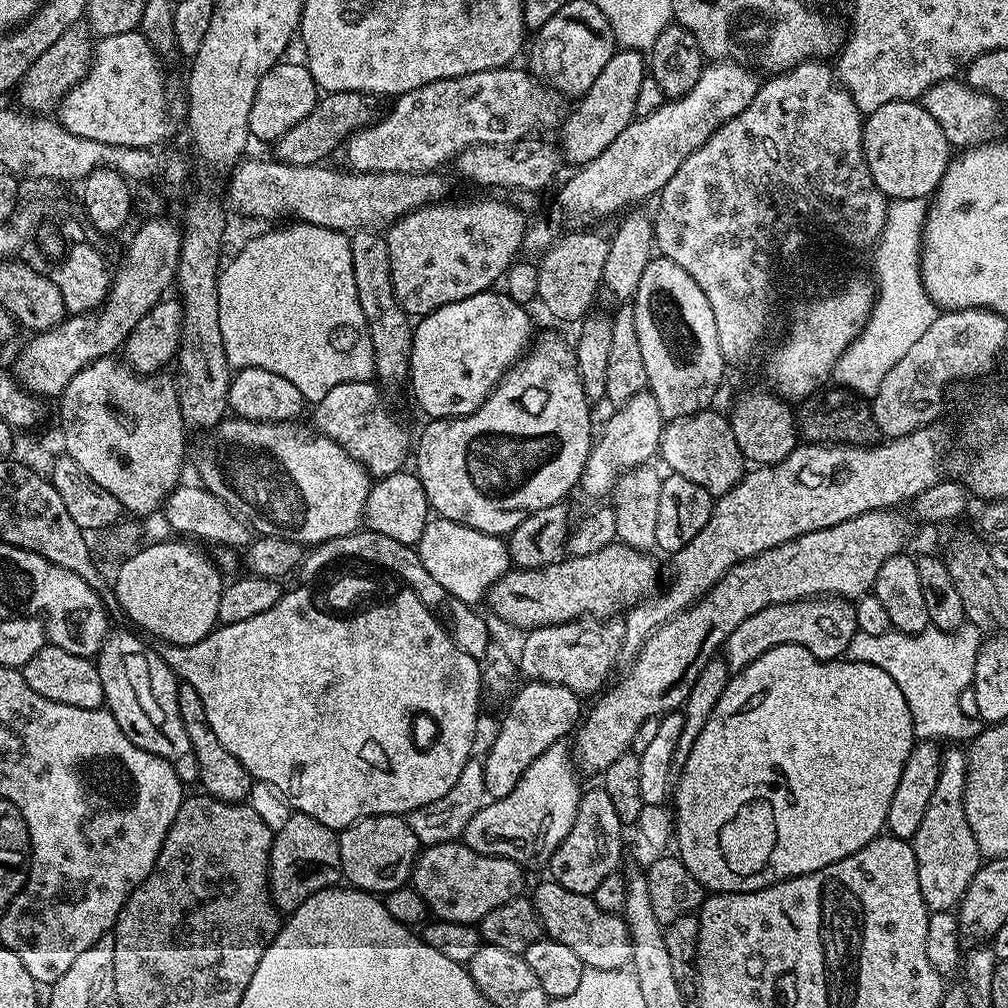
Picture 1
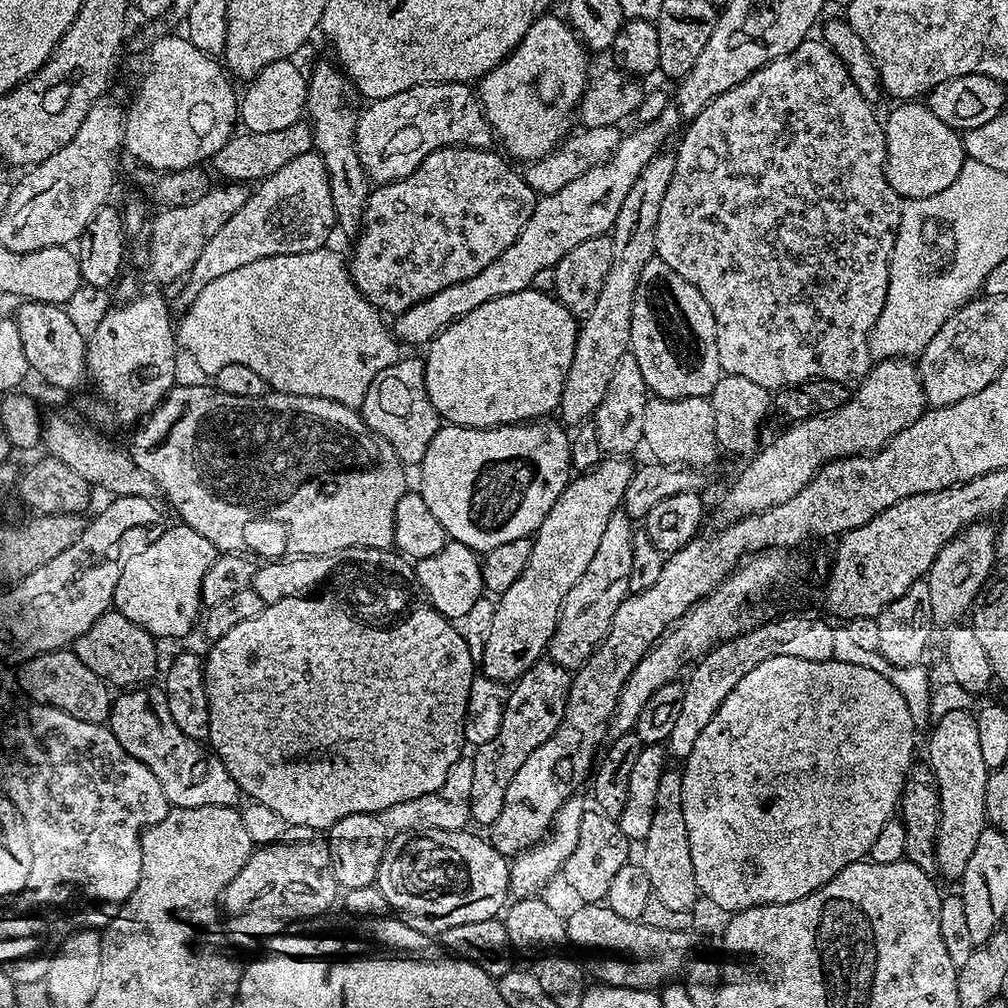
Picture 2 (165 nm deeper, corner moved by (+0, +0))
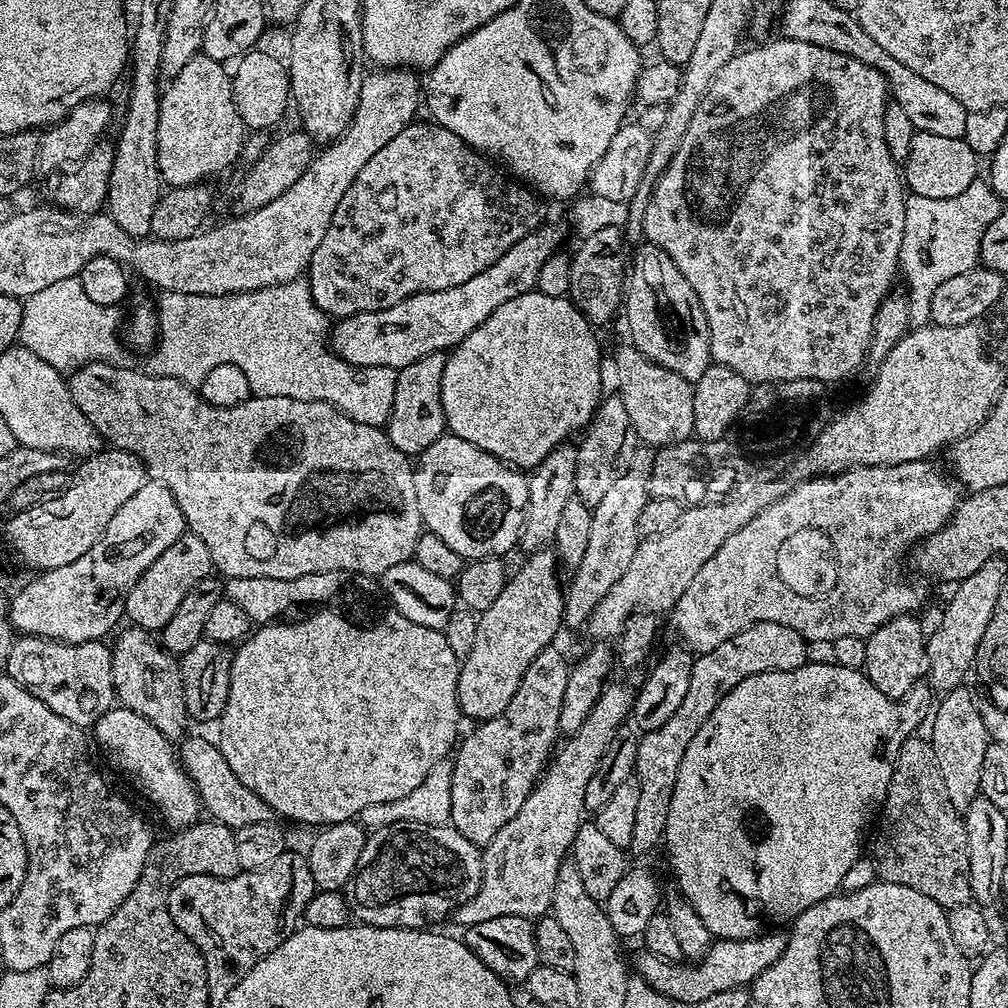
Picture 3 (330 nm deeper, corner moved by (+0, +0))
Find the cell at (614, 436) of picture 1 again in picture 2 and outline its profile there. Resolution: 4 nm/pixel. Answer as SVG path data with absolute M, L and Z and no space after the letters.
M624 458L601 459L589 472L569 479L568 487L562 490L554 506L550 506L550 514L546 514L539 530L531 537L532 549L526 570L522 570L518 582L514 582L510 590L499 593L495 601L490 628L485 633L485 648L478 661L479 671L489 679L514 682L547 653L556 623L560 621L560 607L564 604L566 594L570 594L574 582L578 582L578 578L586 574L586 566L590 566L590 558L594 558L594 550L598 550L598 541L606 530L606 522L610 522L610 518L617 515L618 509L623 505L626 486L634 471L633 465L628 465L628 462Z

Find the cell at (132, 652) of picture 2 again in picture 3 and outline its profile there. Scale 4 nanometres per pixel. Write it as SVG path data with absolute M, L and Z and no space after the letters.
M128 626L117 638L116 644L111 645L116 700L123 707L148 719L162 735L176 742L185 735L184 727L190 724L182 694L180 665L175 655L165 652L153 637L152 641L148 636L151 635L145 629Z

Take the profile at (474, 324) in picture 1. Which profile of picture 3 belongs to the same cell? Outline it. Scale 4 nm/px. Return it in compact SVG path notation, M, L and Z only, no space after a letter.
M533 290L502 302L482 326L447 353L440 375L447 431L466 442L474 442L474 446L514 468L531 470L541 464L557 444L569 439L571 432L579 433L588 427L602 399L600 344L592 332L593 325L564 296L547 297Z

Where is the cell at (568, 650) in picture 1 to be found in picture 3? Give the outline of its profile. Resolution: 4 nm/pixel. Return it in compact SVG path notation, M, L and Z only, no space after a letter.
M637 447L626 474L622 474L622 478L618 478L614 486L610 486L609 492L594 509L590 522L590 543L586 545L586 554L583 555L582 562L571 573L572 582L566 586L562 621L565 629L583 629L598 604L602 602L602 598L610 594L614 582L618 582L618 578L626 574L626 566L630 566L634 550L642 539L638 534L638 514L642 514L642 506L646 506L646 502L650 499L648 475L653 455L651 447Z

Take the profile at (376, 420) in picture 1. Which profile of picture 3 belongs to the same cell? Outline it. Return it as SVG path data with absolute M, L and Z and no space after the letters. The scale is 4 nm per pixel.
M435 352L397 371L394 404L388 415L386 431L388 441L409 458L419 457L438 437L445 435L446 425L440 397L440 375L445 359L444 352Z

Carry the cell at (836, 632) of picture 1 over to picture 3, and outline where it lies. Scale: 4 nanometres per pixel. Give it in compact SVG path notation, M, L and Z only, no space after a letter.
M758 622L752 624L746 630L734 634L734 638L726 638L722 646L714 646L714 650L701 652L693 659L692 673L690 674L690 690L686 690L686 698L682 698L682 706L674 710L673 716L658 730L650 730L639 737L638 758L636 759L636 771L638 778L638 807L634 813L634 838L631 851L644 856L652 852L661 844L666 836L666 818L670 814L670 798L674 798L674 786L678 782L678 766L682 766L682 754L686 754L686 746L694 739L694 734L702 730L702 722L710 718L714 706L738 686L746 678L763 672L785 672L786 670L798 670L808 663L808 641L798 630L790 626L778 626L778 622Z

